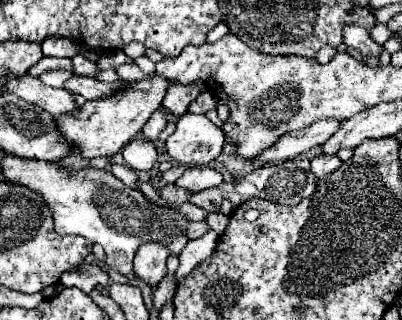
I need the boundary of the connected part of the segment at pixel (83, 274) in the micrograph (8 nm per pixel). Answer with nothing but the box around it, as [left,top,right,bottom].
[60,262,110,294]

